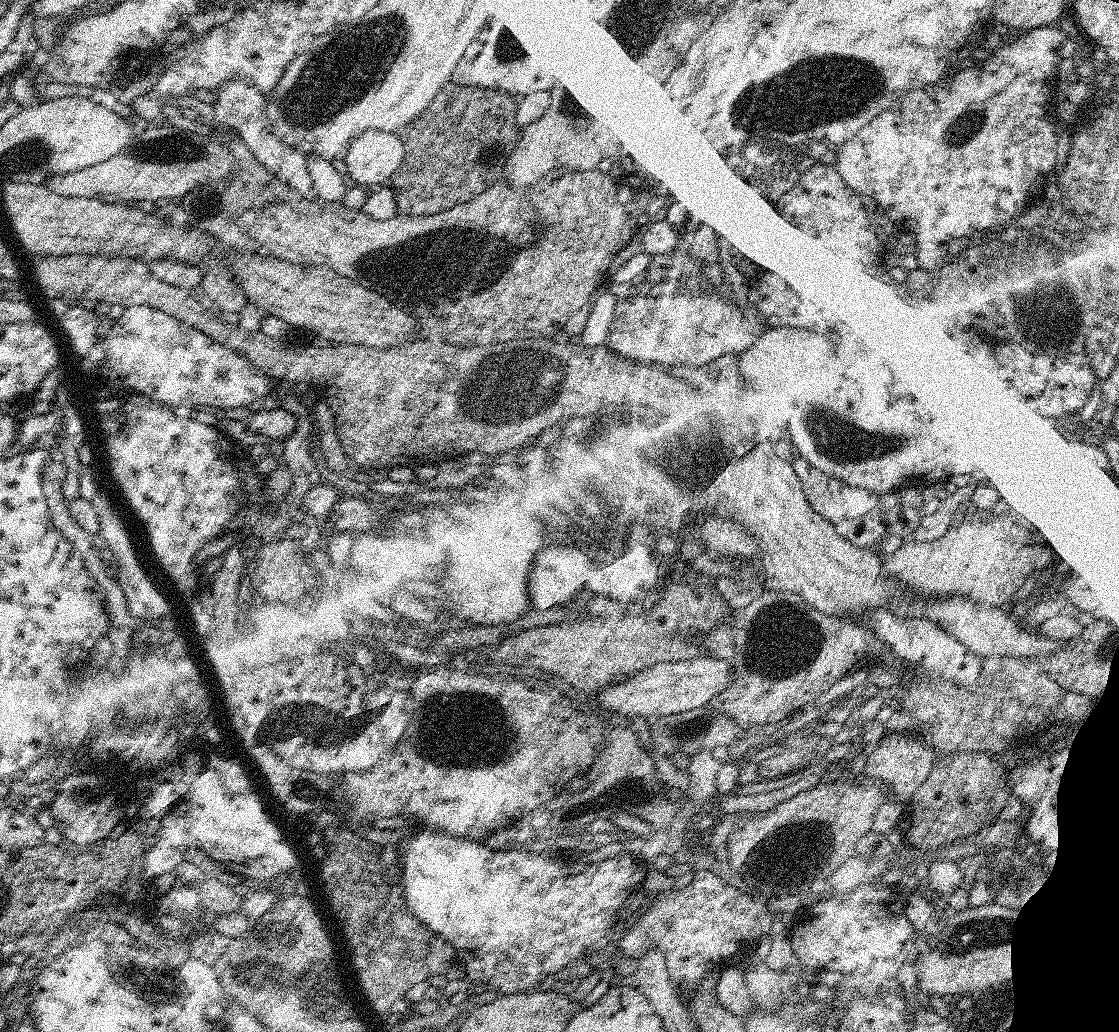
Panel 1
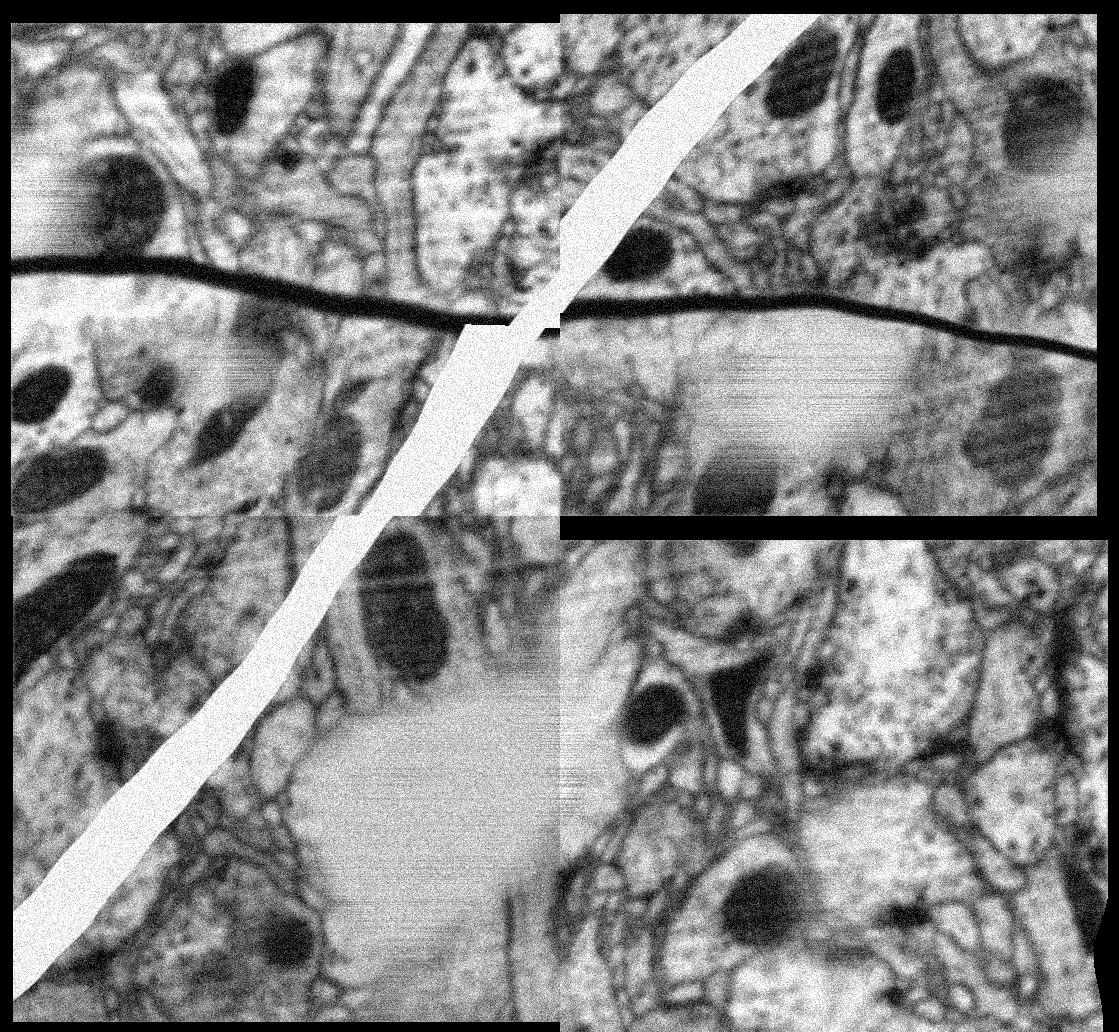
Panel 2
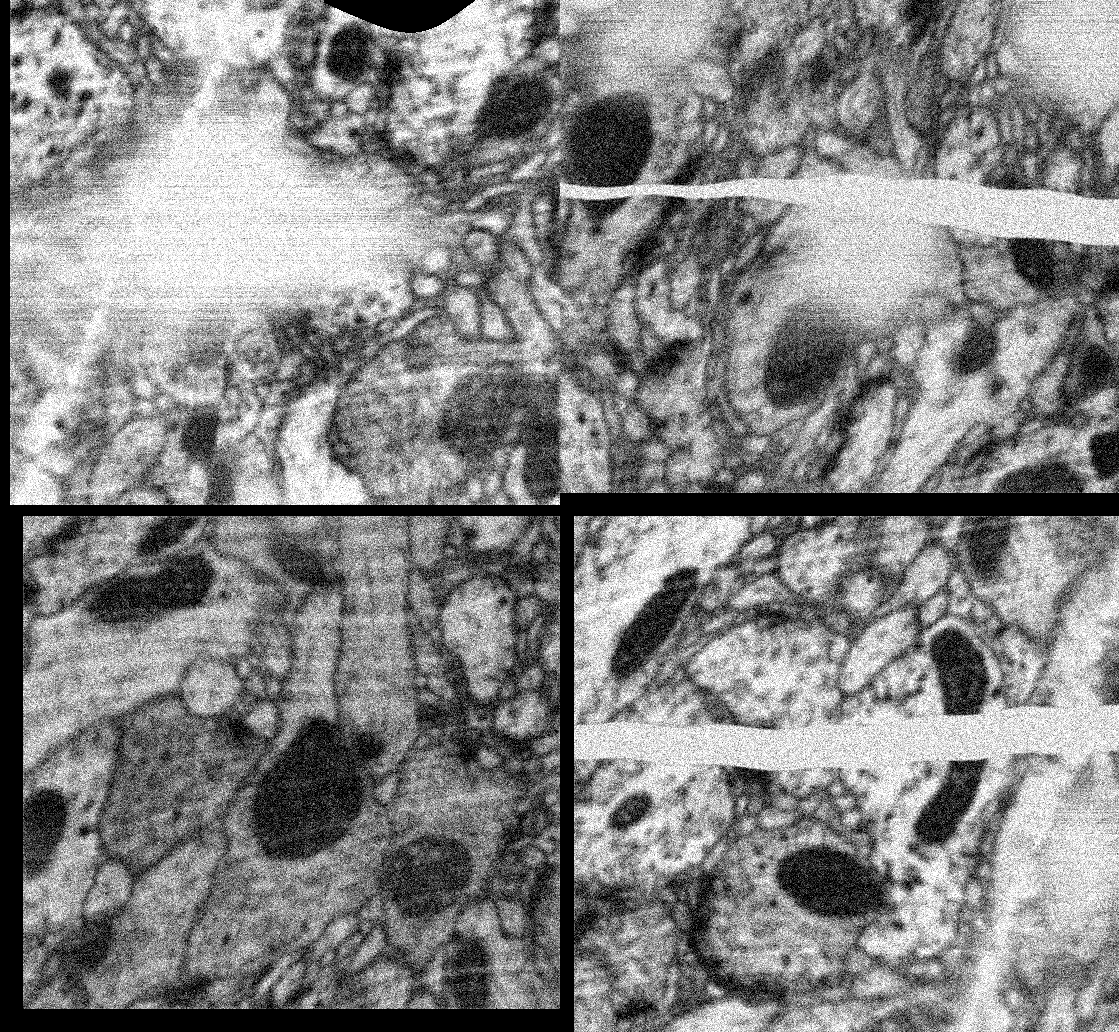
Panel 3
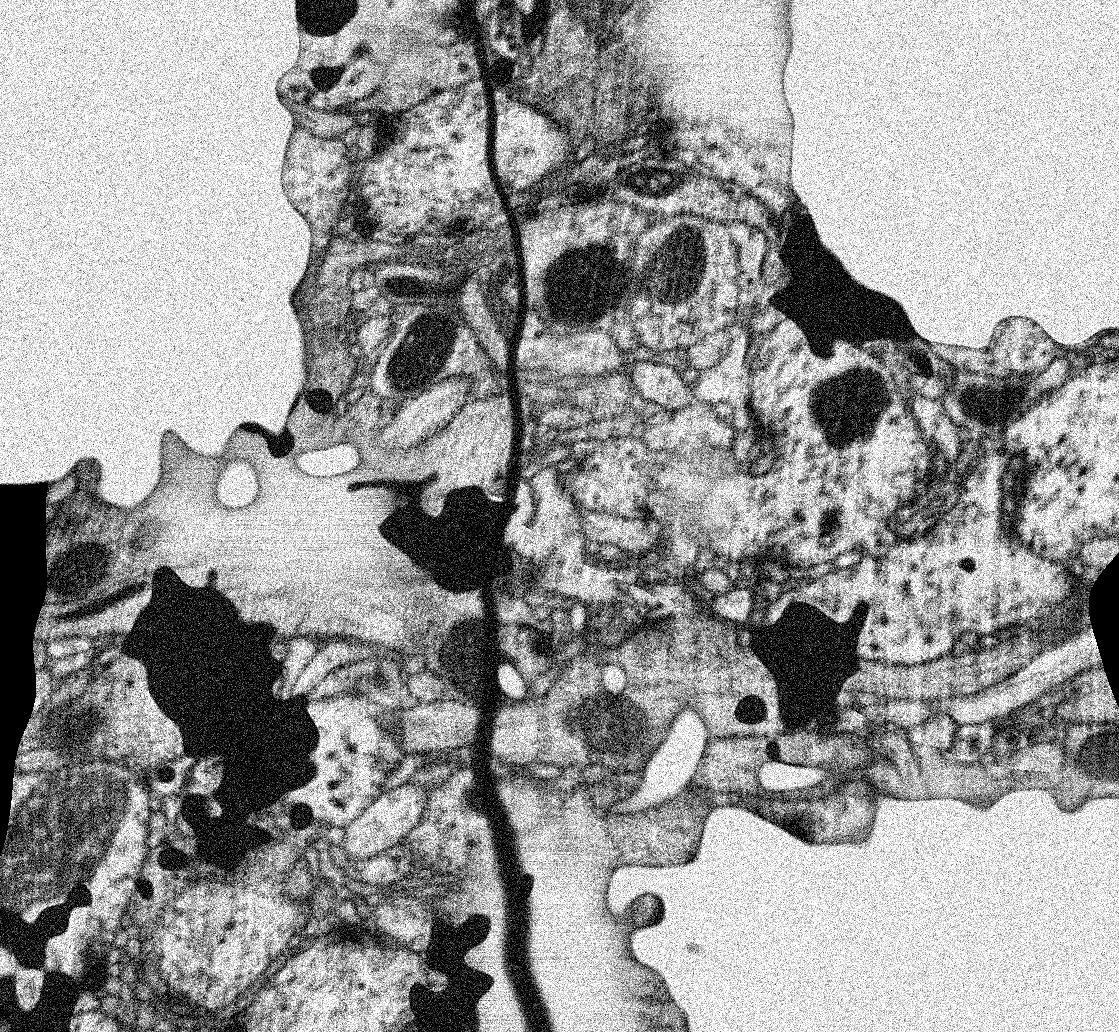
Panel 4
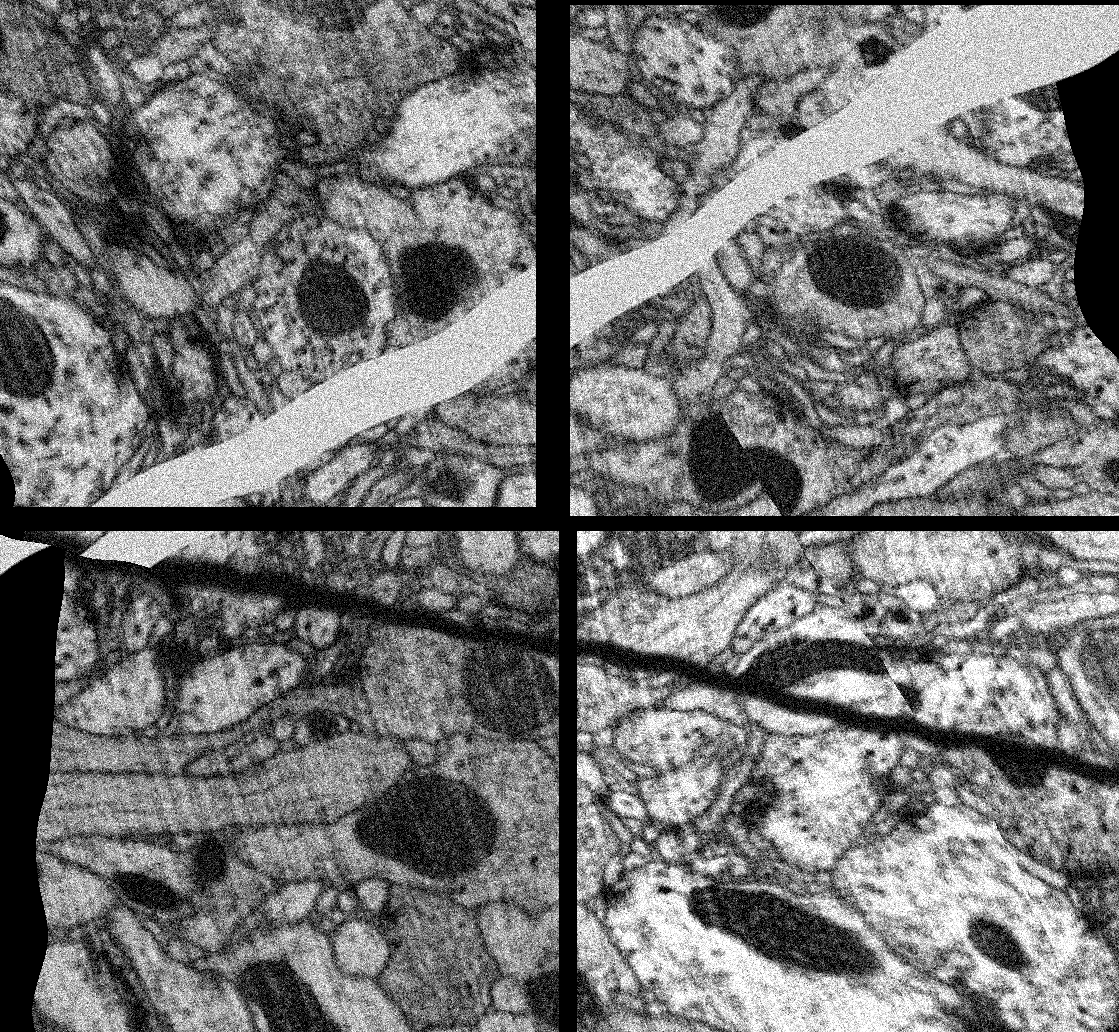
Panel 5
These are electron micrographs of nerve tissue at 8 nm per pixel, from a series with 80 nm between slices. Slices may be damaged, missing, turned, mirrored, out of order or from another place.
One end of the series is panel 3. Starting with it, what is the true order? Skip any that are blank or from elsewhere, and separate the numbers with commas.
3, 5, 1, 2, 4

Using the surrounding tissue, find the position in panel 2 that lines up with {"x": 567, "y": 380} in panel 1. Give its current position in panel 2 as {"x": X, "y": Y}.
{"x": 317, "y": 515}

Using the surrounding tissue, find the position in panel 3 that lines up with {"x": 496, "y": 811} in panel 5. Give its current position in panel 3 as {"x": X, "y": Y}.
{"x": 309, "y": 860}

